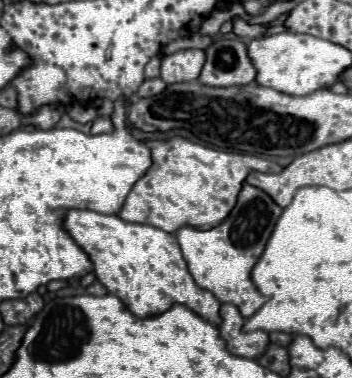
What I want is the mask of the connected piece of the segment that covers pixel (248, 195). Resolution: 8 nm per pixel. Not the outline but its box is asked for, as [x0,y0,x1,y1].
[175,182,283,318]

